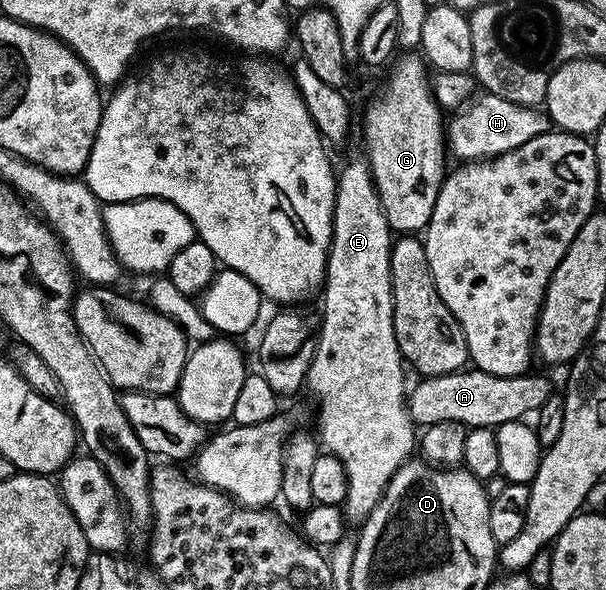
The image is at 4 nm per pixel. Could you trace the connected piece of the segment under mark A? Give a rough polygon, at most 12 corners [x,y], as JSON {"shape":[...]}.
{"shape":[[461,369],[406,395],[417,428],[502,426],[554,394],[540,375]]}

